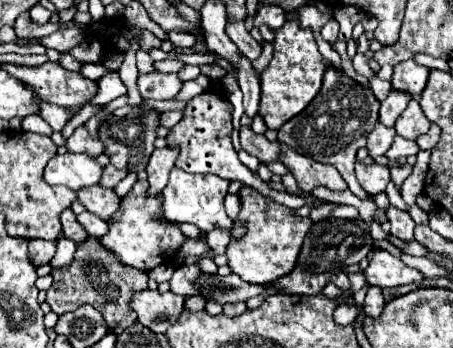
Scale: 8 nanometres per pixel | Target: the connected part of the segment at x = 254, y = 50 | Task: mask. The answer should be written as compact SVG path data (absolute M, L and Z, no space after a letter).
M235 20L226 25L226 33L231 40L239 46L239 50L249 58L255 60L261 54L261 46L253 40L253 36L245 30L243 20Z

